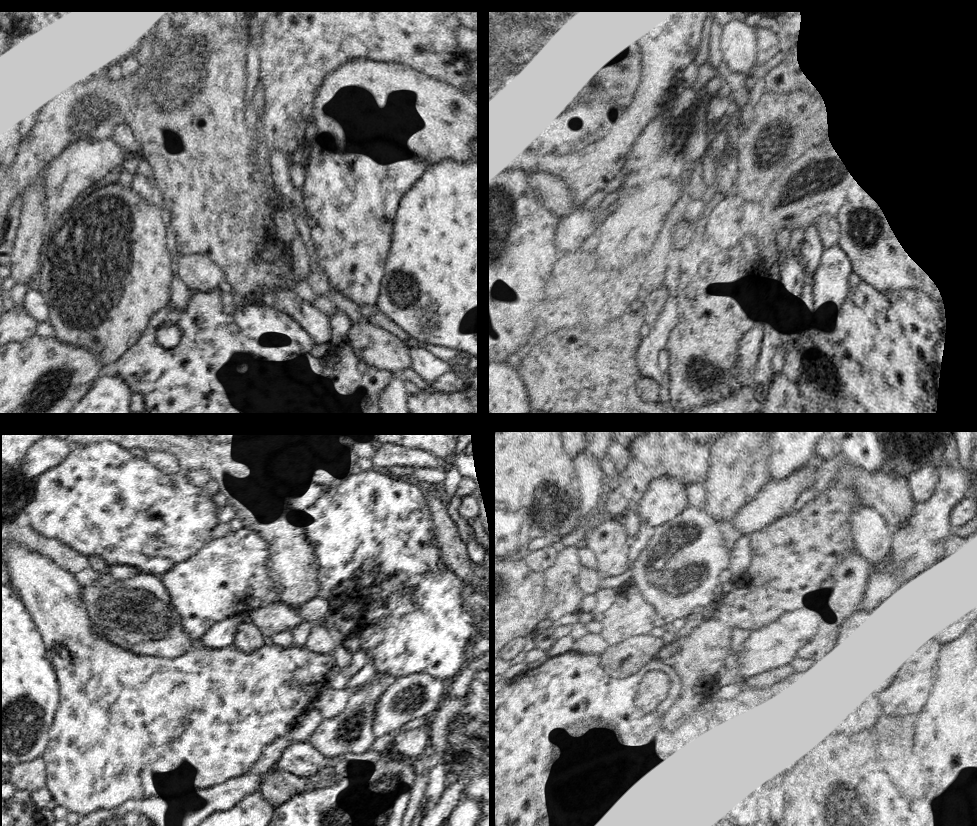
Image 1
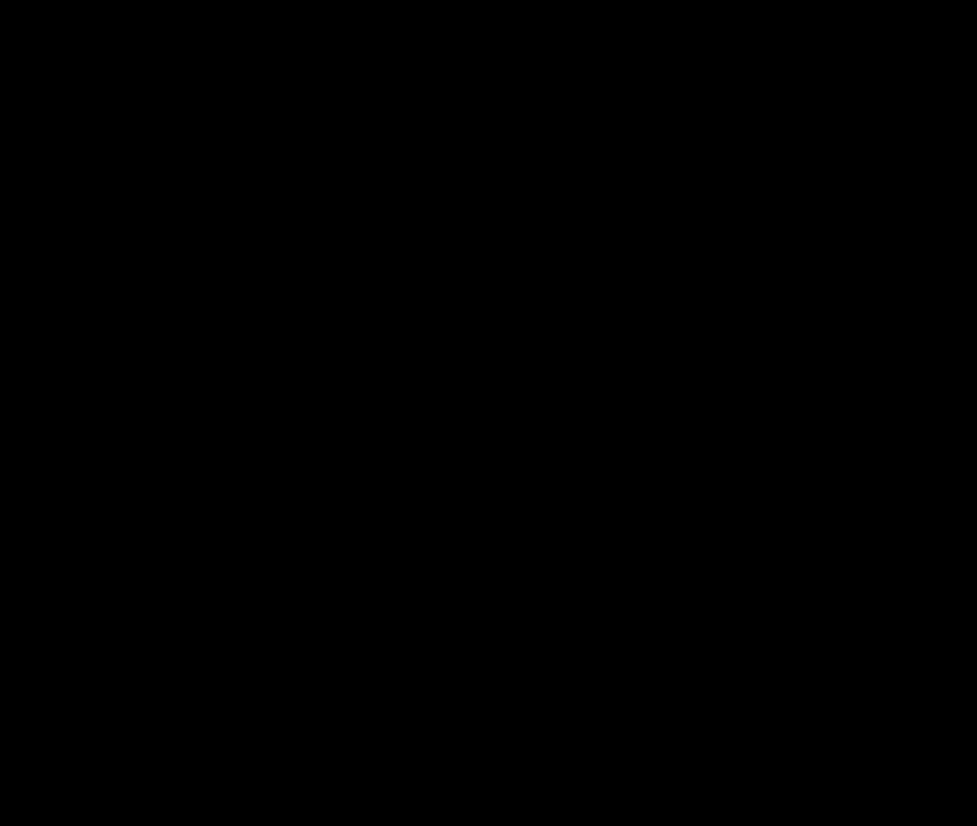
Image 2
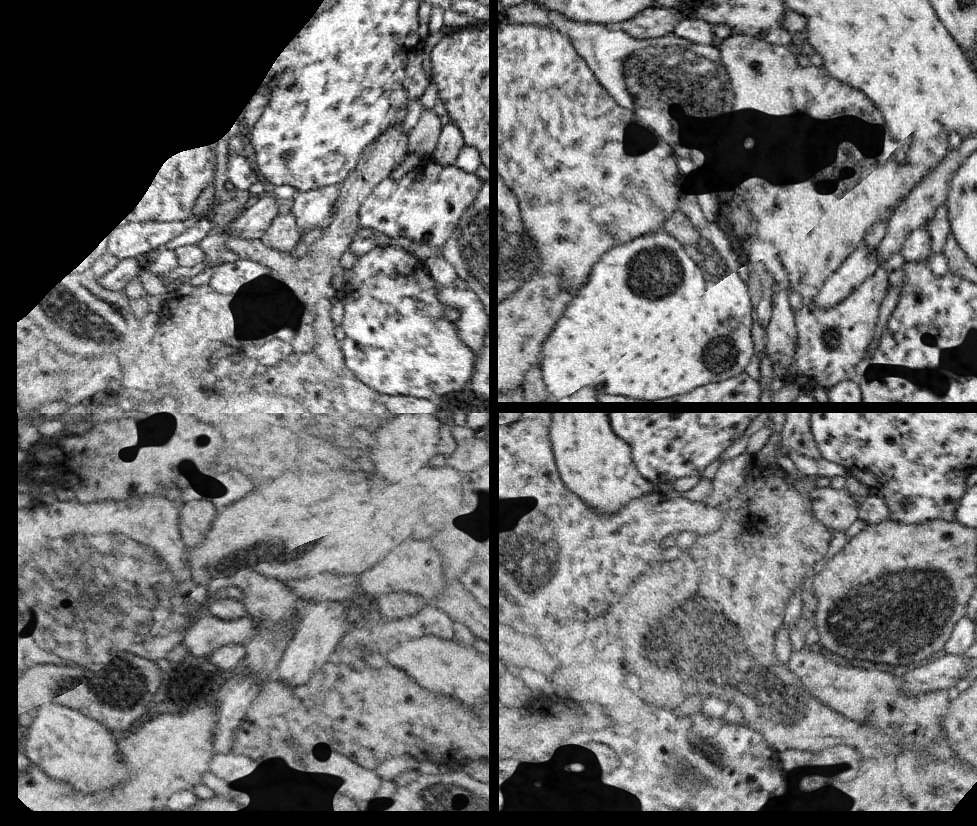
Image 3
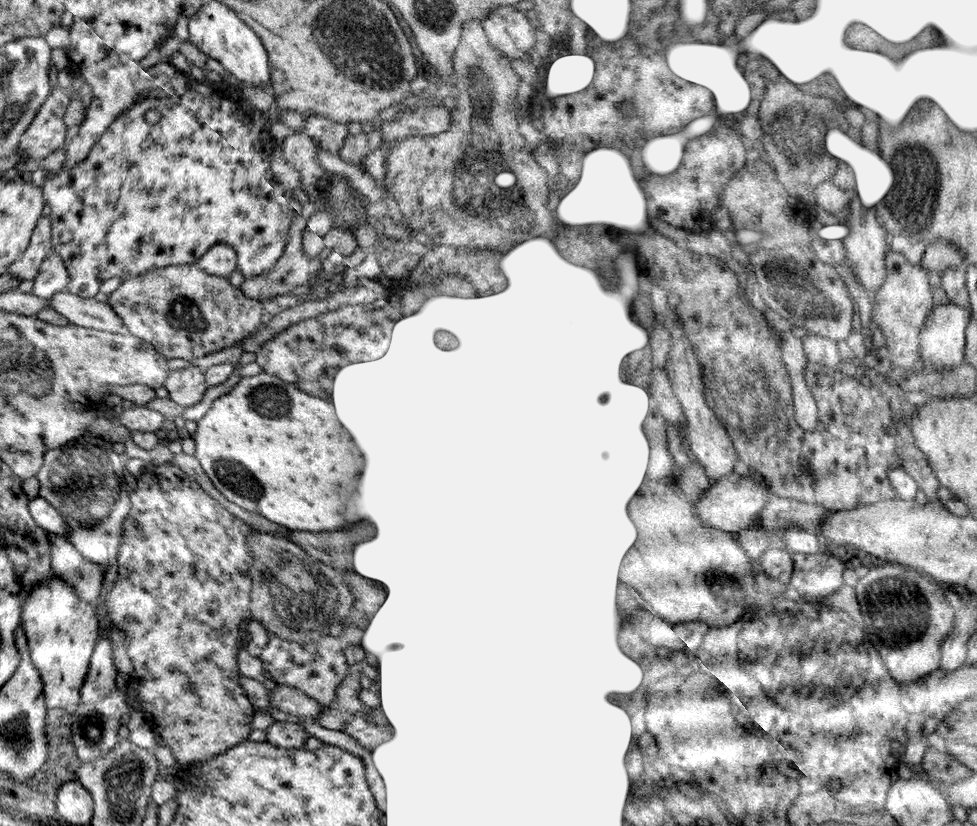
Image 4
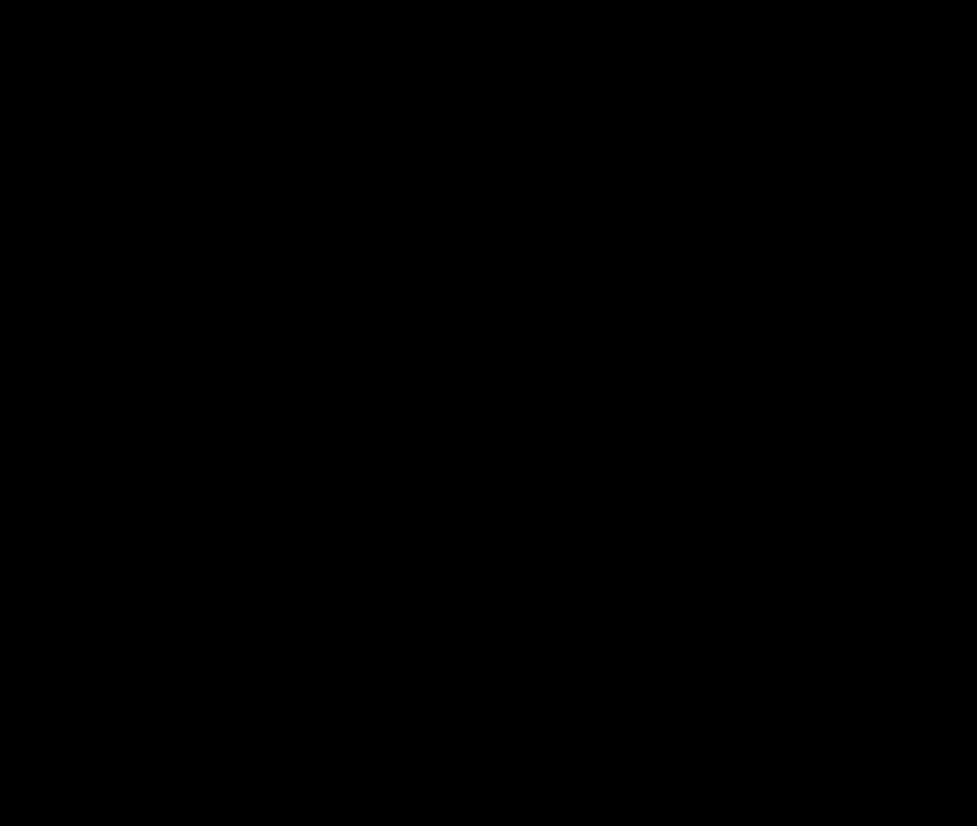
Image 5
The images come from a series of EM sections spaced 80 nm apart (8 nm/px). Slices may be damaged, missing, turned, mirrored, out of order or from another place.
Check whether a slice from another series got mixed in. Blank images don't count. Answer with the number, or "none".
none

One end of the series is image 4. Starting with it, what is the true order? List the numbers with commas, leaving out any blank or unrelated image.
4, 3, 1

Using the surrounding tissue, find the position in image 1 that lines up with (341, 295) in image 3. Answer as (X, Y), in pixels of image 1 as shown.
(181, 483)

